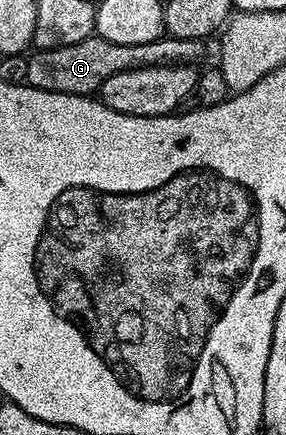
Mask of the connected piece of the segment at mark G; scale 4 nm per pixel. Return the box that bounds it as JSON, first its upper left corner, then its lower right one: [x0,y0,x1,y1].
[27,37,205,97]

